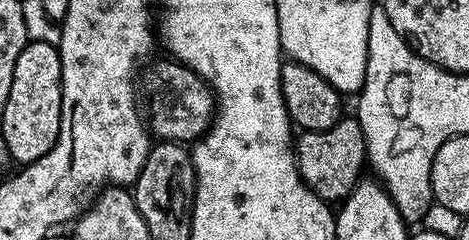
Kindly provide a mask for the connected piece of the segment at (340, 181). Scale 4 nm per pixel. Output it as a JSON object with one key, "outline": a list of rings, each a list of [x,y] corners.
{"outline":[[[343,117],[332,129],[323,131],[302,131],[294,145],[294,160],[305,183],[320,198],[327,201],[345,200],[351,189],[358,184],[367,170],[366,138],[357,118]]]}

